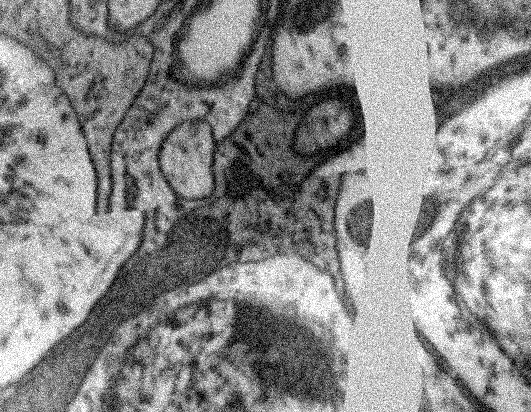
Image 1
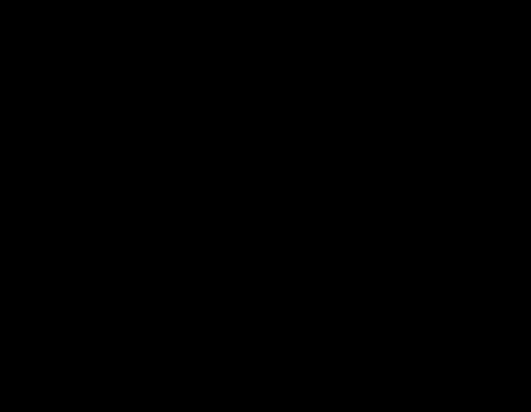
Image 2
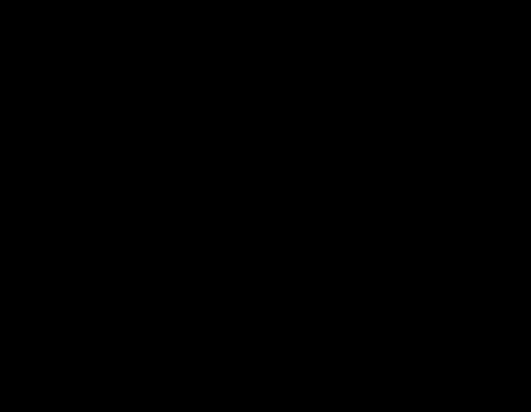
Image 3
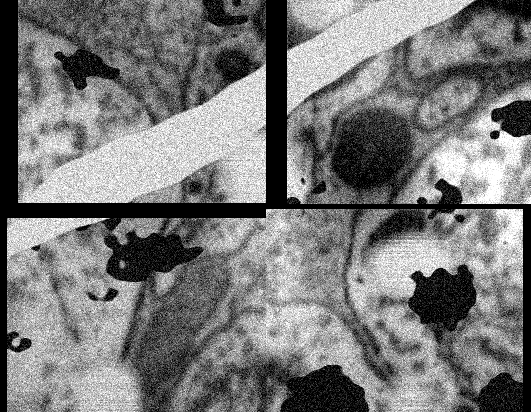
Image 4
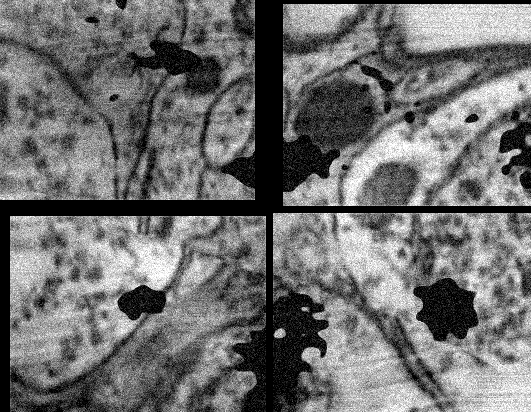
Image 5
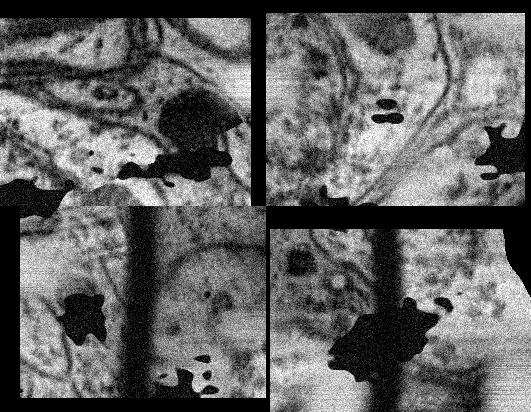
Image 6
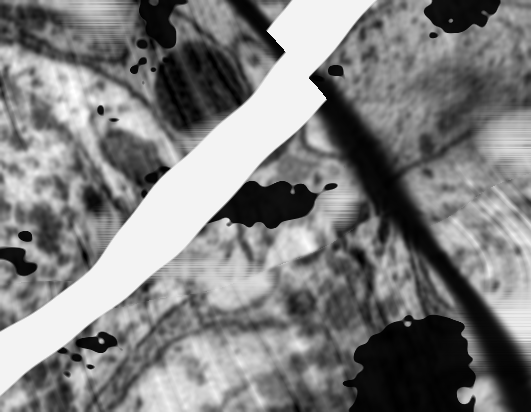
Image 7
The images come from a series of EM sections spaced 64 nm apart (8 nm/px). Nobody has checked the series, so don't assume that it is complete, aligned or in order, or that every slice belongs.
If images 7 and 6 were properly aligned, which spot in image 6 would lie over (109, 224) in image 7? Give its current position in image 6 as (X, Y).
(335, 84)

